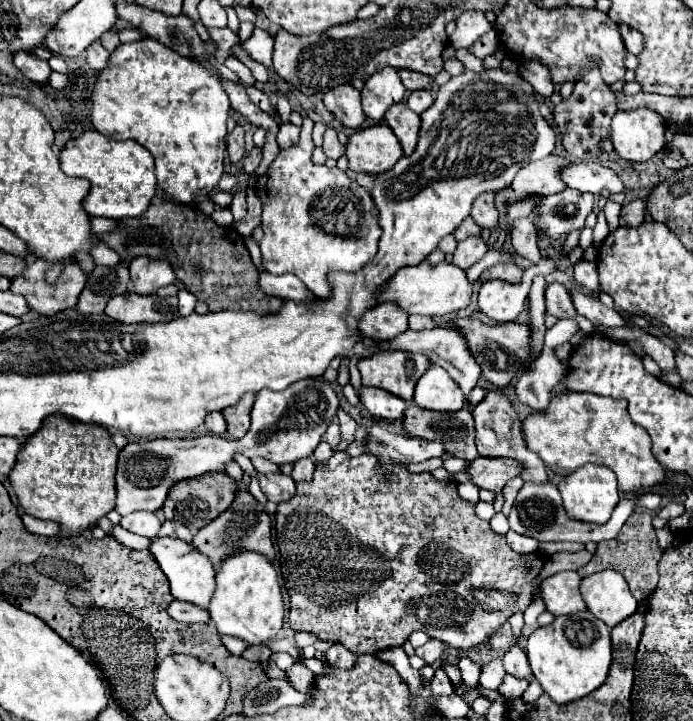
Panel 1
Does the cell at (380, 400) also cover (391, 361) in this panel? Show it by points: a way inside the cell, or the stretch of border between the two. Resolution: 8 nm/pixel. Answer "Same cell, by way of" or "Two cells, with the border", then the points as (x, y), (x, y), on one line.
Two cells, with the border (363, 386), (384, 389), (408, 402)

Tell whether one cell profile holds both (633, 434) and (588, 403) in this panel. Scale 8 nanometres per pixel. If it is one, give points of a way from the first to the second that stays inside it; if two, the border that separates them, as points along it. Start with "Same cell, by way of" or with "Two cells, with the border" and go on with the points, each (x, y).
Same cell, by way of (612, 414)

